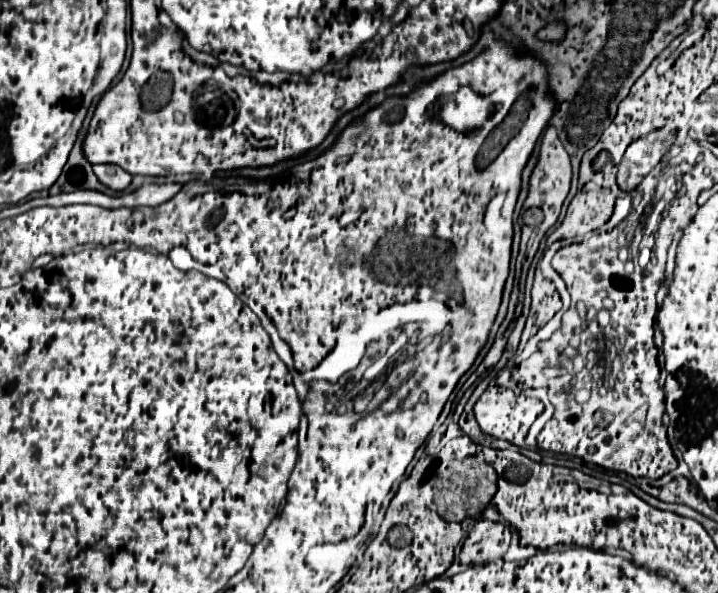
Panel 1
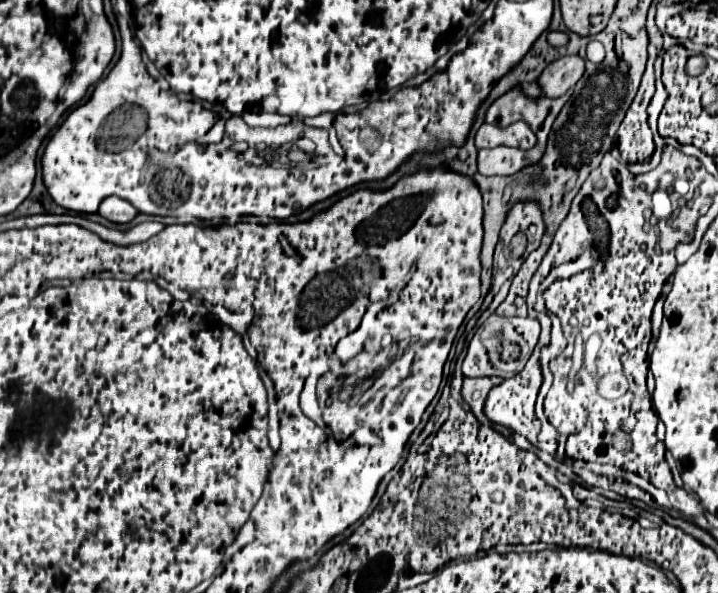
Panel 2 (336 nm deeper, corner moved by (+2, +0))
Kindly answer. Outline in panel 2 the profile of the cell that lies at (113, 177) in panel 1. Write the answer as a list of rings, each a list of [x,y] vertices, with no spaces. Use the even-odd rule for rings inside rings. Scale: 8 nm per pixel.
[[[107,197],[99,207],[99,215],[105,217],[107,221],[111,221],[111,223],[123,225],[123,223],[133,221],[137,211],[135,211],[135,207],[131,207],[131,203],[123,201],[119,197]]]

